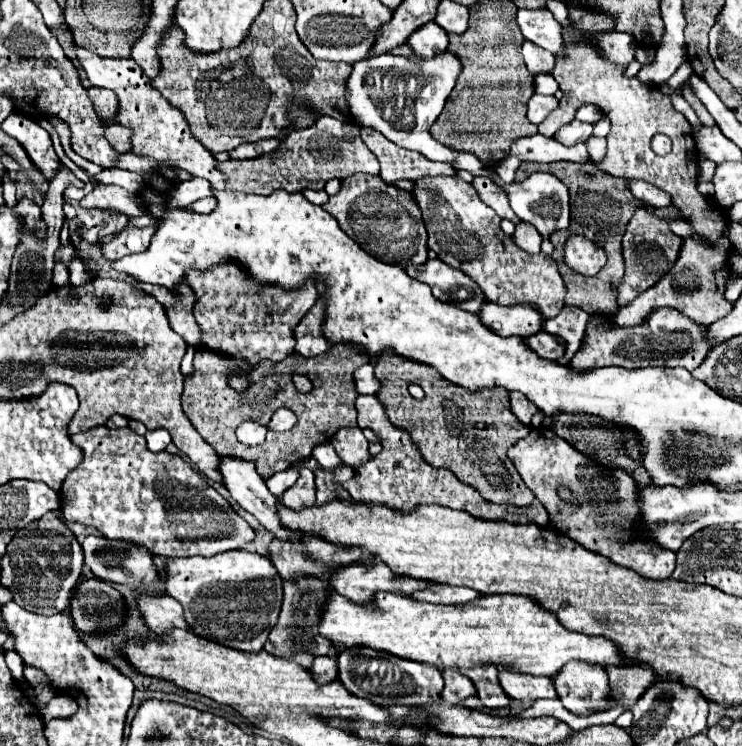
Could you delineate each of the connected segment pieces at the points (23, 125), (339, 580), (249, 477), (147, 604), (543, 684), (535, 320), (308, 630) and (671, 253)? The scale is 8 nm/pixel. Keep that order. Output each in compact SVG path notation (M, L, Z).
M11 113L3 121L1 129L13 139L17 139L19 145L23 145L23 149L27 149L27 155L31 157L33 165L41 171L43 181L49 181L57 175L61 161L53 149L51 135L39 123L27 117L23 119L19 113Z
M373 561L375 565L371 569L365 569L363 565L351 565L345 569L339 569L335 575L329 575L331 585L337 593L343 597L365 605L373 599L377 591L391 591L395 595L411 595L417 589L423 589L431 583L427 581L413 581L411 577L395 577L383 561Z
M219 457L217 469L219 469L221 479L223 479L223 485L225 485L225 489L231 493L231 497L233 497L243 509L247 509L269 533L273 533L273 537L277 537L277 539L289 539L289 541L299 541L299 539L301 539L301 533L289 531L289 529L283 527L283 523L279 521L277 511L275 511L275 501L277 501L277 499L275 499L275 495L267 489L267 485L263 483L263 479L257 475L255 465L253 465L251 461L235 459L235 457Z
M167 593L137 595L137 611L141 613L145 625L157 635L167 633L169 629L175 629L175 627L187 629L181 605Z
M499 667L499 683L507 697L515 701L558 698L556 689L547 677L533 677L525 673L511 673Z
M483 303L479 309L479 321L483 321L493 333L503 337L531 337L541 331L541 315L533 305L503 307L495 303Z
M297 577L297 581L285 581L285 599L283 599L283 609L279 615L277 625L273 627L273 633L269 635L265 649L267 653L281 657L281 659L291 659L299 663L301 667L309 669L313 663L313 657L329 655L331 645L325 637L317 633L317 623L319 623L319 611L323 601L327 599L327 589L325 589L325 579L317 577Z
M637 209L633 219L627 225L627 233L623 235L623 257L625 257L625 277L617 287L617 303L629 305L641 291L649 289L651 285L655 285L661 277L665 277L671 269L671 265L675 265L677 257L679 257L679 249L681 249L683 241L681 237L677 237L667 221L659 219L653 215L651 209Z

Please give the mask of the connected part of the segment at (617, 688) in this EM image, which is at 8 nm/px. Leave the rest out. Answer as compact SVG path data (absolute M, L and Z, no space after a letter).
M607 665L611 699L623 707L631 707L655 681L655 673L643 665Z

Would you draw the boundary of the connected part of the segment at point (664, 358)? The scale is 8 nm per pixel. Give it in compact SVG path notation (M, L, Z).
M657 309L641 325L631 329L613 327L611 319L605 315L595 315L587 325L587 339L581 349L571 359L571 369L597 369L597 367L685 367L693 371L709 353L709 343L705 339L707 327L695 325L691 319L683 317L675 309Z

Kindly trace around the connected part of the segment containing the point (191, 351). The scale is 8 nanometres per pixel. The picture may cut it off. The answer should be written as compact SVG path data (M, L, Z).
M187 343L187 353L181 362L181 372L184 377L188 377L193 373L193 359L196 352L196 347Z

